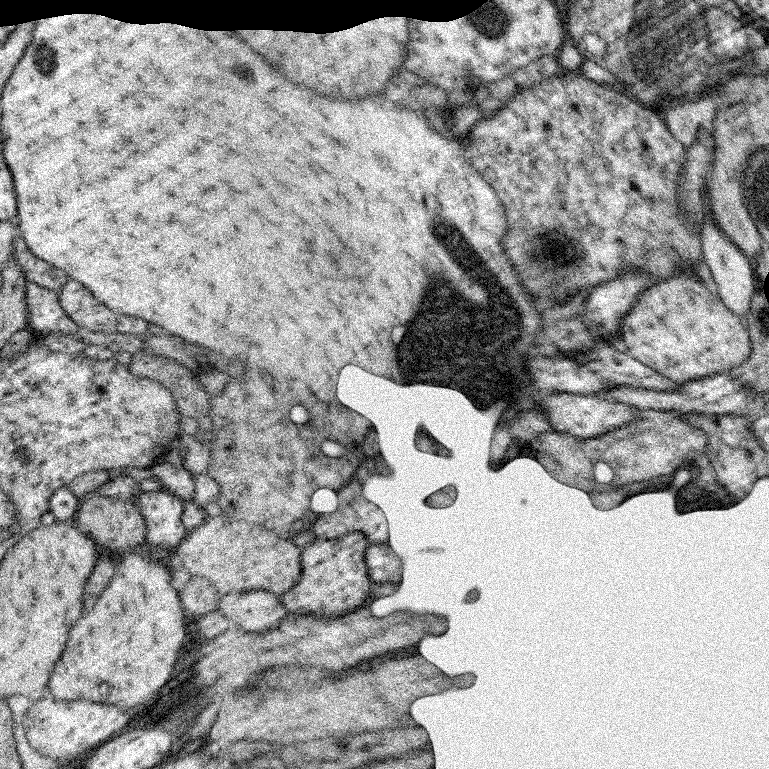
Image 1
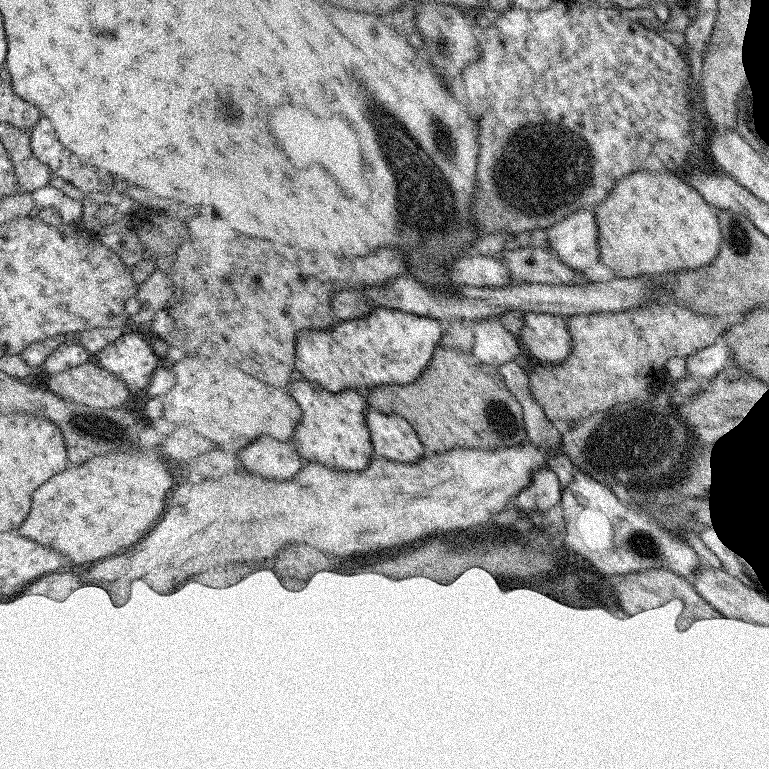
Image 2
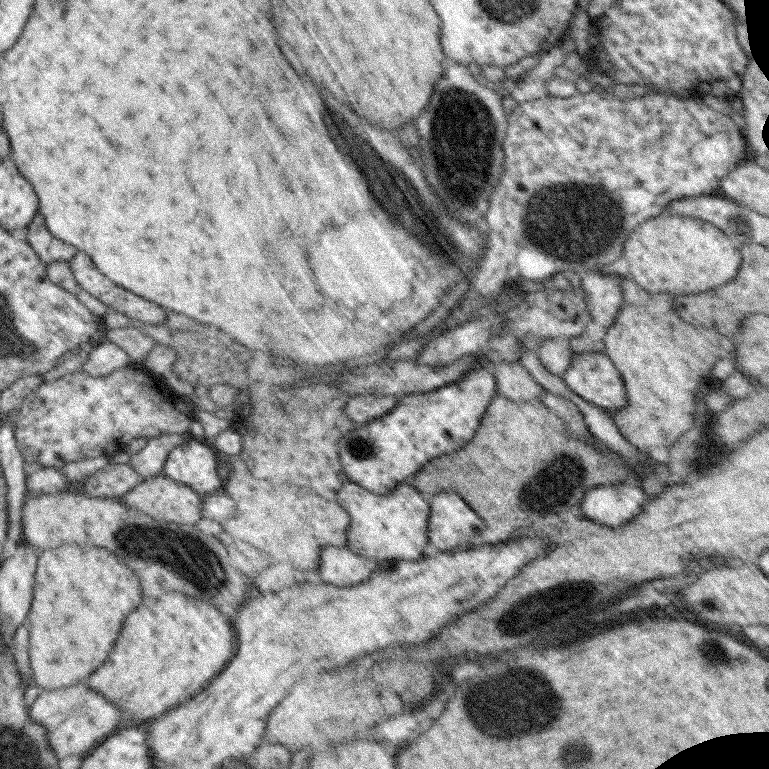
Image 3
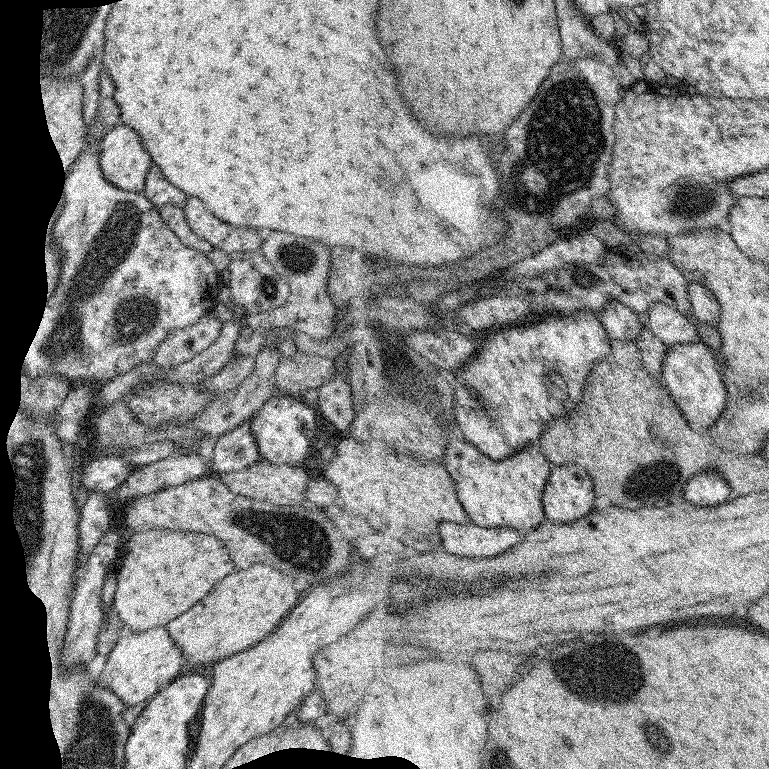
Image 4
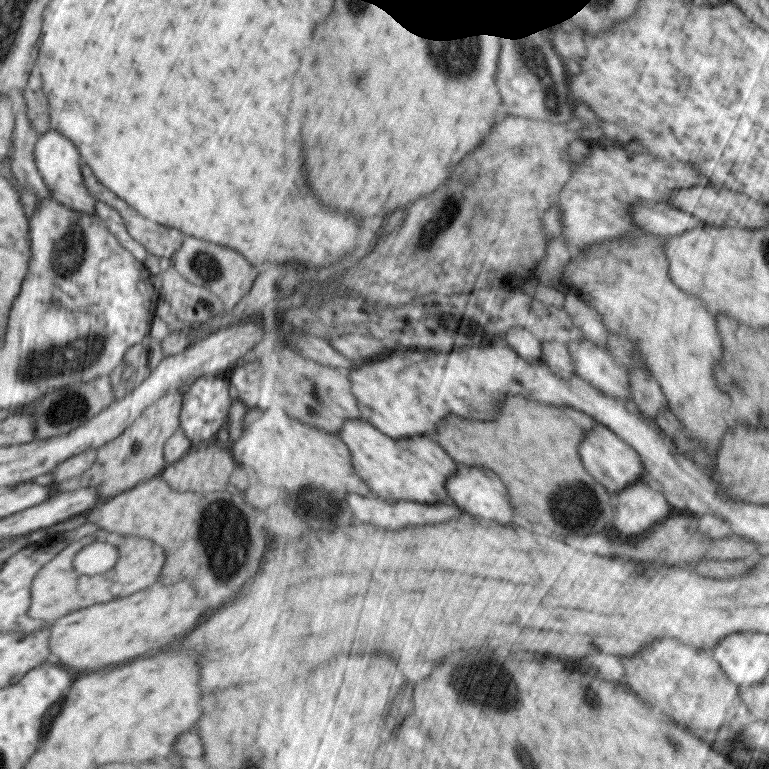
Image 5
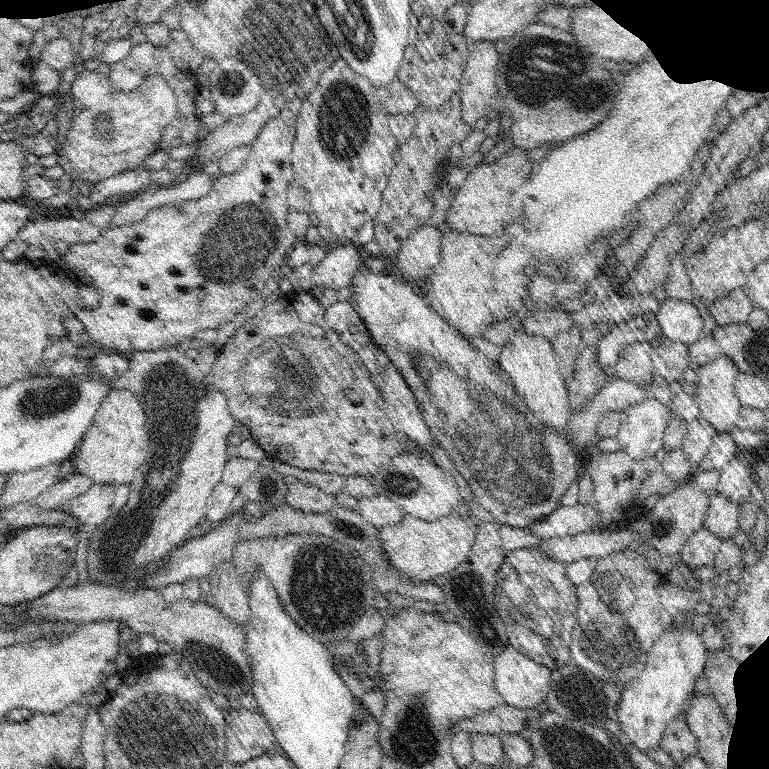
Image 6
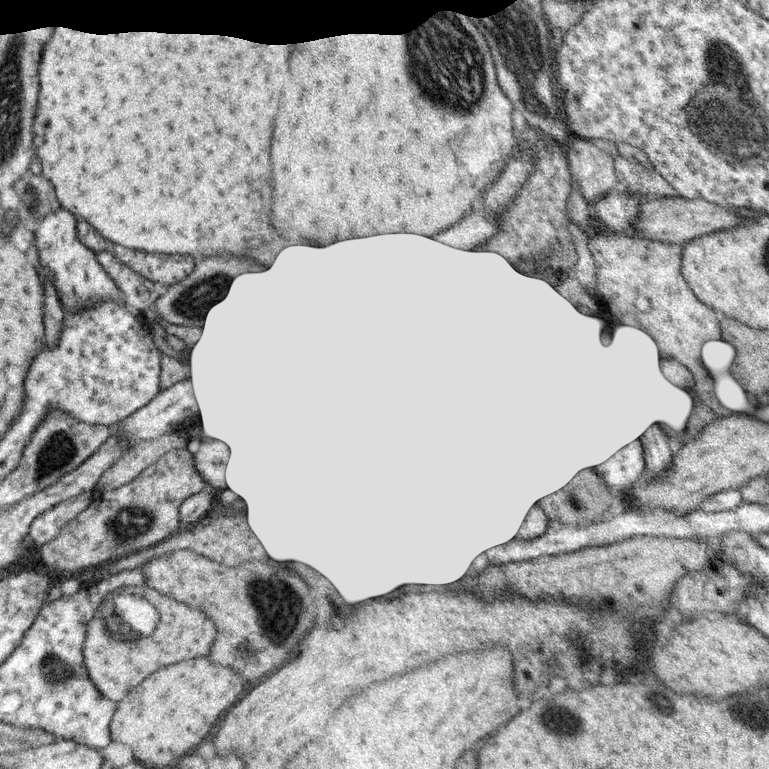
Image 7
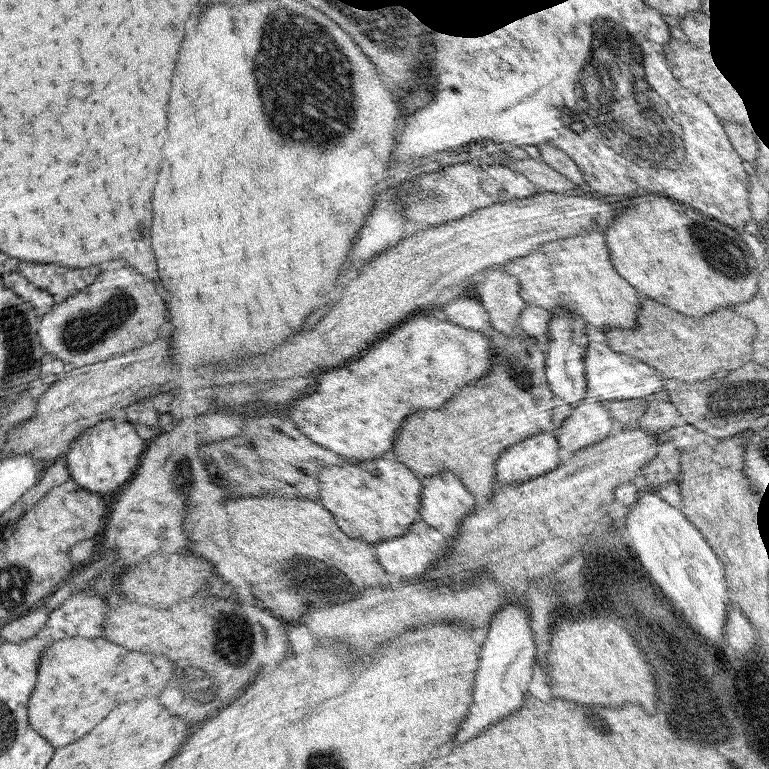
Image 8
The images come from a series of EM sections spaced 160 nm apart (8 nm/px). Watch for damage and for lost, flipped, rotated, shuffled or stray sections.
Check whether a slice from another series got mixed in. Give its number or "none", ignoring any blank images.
6

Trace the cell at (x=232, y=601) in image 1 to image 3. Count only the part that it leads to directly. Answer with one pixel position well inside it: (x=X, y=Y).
(x=341, y=565)

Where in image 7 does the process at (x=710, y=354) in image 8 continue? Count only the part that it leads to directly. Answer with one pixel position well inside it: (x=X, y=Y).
(x=755, y=362)

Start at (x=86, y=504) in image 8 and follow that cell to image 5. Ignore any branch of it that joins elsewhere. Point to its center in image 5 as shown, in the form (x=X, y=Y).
(x=137, y=455)

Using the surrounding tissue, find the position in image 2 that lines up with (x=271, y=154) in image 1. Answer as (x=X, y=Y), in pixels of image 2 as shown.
(x=266, y=23)

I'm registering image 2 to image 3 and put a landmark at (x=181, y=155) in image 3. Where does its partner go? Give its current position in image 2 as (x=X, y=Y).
(x=145, y=32)

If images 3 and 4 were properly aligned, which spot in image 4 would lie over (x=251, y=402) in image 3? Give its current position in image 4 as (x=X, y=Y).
(x=347, y=345)

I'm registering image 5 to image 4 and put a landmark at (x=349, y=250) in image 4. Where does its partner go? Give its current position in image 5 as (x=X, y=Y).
(x=261, y=279)

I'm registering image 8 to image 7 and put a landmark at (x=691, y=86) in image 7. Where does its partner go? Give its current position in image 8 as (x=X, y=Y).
(x=582, y=75)

